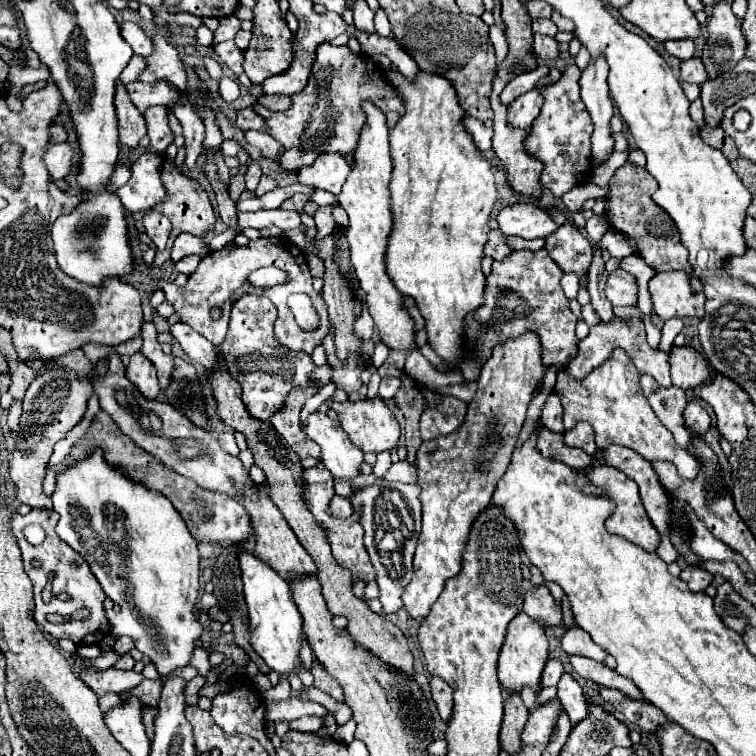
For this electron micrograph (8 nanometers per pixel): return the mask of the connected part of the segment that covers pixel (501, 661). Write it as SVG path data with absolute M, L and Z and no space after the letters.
M520 612L508 626L506 642L502 646L500 658L498 658L498 680L508 696L514 692L522 692L522 688L532 688L536 694L542 690L542 672L548 662L548 640L544 634L544 628L540 622L532 620L524 612Z

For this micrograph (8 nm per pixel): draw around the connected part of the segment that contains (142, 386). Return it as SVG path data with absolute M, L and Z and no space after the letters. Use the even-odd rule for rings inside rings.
M136 352L126 366L126 376L128 380L146 396L146 398L156 398L160 392L158 386L158 378L154 372L154 364L150 364L150 360L146 356L142 356L142 352Z

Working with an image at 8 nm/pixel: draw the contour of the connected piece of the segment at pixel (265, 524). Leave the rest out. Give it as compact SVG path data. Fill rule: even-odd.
M260 494L258 502L252 502L246 498L246 500L242 500L242 504L246 506L250 520L252 520L254 540L256 540L254 554L260 560L266 560L288 584L292 584L292 580L298 576L314 576L316 574L318 568L314 568L314 560L310 560L308 552L302 548L302 544L298 544L298 538L294 536L292 528L284 520L282 512L274 506L274 502L266 494Z

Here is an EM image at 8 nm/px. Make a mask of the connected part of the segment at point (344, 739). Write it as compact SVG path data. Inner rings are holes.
M348 720L346 724L338 726L334 738L336 738L338 742L342 742L342 744L350 744L350 742L354 740L354 720Z

